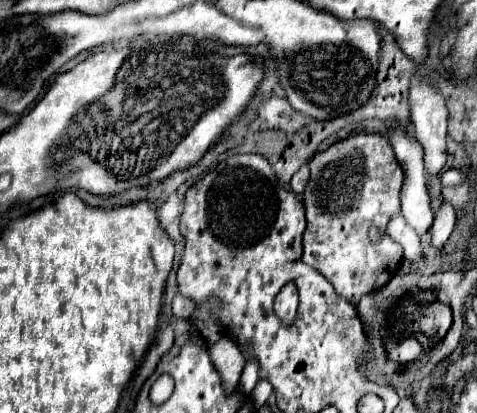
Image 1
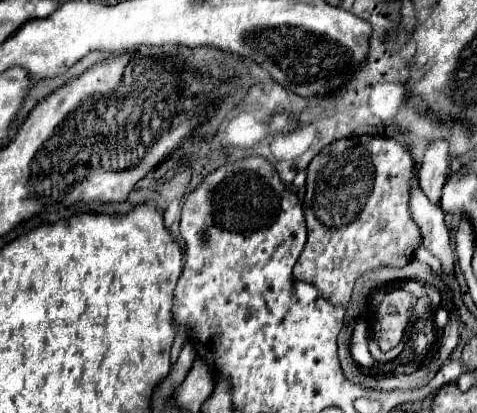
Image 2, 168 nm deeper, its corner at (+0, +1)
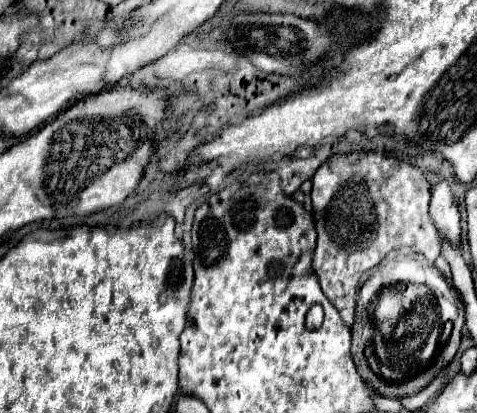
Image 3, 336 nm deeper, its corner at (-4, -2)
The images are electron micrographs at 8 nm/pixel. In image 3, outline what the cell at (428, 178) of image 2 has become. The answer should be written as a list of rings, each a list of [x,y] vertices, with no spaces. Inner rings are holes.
[[[440,180],[436,186],[432,186],[430,216],[440,236],[448,238],[450,242],[460,244],[460,212],[456,206],[452,188],[446,180]]]

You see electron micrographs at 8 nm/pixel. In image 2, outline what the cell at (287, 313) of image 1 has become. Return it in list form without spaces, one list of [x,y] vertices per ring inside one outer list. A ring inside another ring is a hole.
[[[350,137],[324,147],[308,165],[304,217],[308,225],[308,243],[294,267],[296,281],[312,283],[334,305],[346,307],[356,279],[368,269],[392,265],[404,267],[422,243],[420,229],[408,211],[414,159],[396,139]]]

